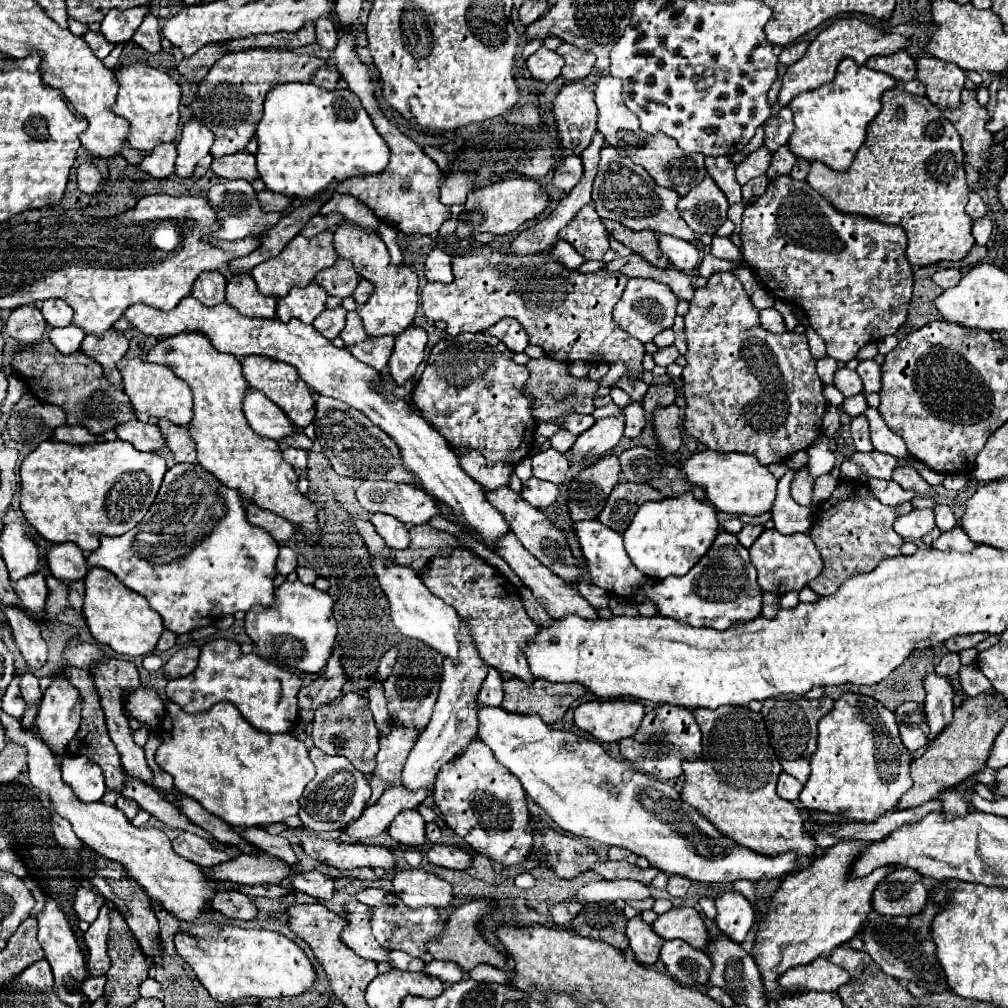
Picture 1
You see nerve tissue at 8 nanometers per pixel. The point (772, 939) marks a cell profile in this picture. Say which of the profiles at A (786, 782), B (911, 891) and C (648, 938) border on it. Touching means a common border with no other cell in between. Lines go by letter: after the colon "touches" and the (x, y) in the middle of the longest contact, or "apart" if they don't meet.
A: apart
B: touches (876, 886)
C: apart

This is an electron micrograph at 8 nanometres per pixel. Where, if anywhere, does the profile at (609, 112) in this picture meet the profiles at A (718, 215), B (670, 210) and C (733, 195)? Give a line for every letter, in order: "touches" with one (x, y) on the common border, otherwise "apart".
A: touches (695, 185)
B: touches (644, 169)
C: touches (705, 166)

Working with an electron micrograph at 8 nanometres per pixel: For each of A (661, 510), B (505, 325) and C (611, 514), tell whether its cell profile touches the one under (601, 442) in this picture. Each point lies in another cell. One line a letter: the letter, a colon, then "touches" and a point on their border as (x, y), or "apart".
A: apart
B: apart
C: apart

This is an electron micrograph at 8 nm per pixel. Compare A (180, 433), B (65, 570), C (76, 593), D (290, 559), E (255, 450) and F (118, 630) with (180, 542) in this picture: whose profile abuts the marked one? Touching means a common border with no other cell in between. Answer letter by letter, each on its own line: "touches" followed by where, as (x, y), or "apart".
A: touches (186, 462)
B: touches (86, 560)
C: apart
D: touches (276, 561)
E: touches (221, 481)
F: touches (132, 591)

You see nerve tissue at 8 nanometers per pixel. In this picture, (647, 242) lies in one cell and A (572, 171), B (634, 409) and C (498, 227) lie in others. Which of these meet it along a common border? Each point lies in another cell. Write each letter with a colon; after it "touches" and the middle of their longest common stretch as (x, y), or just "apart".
A: apart
B: apart
C: apart

